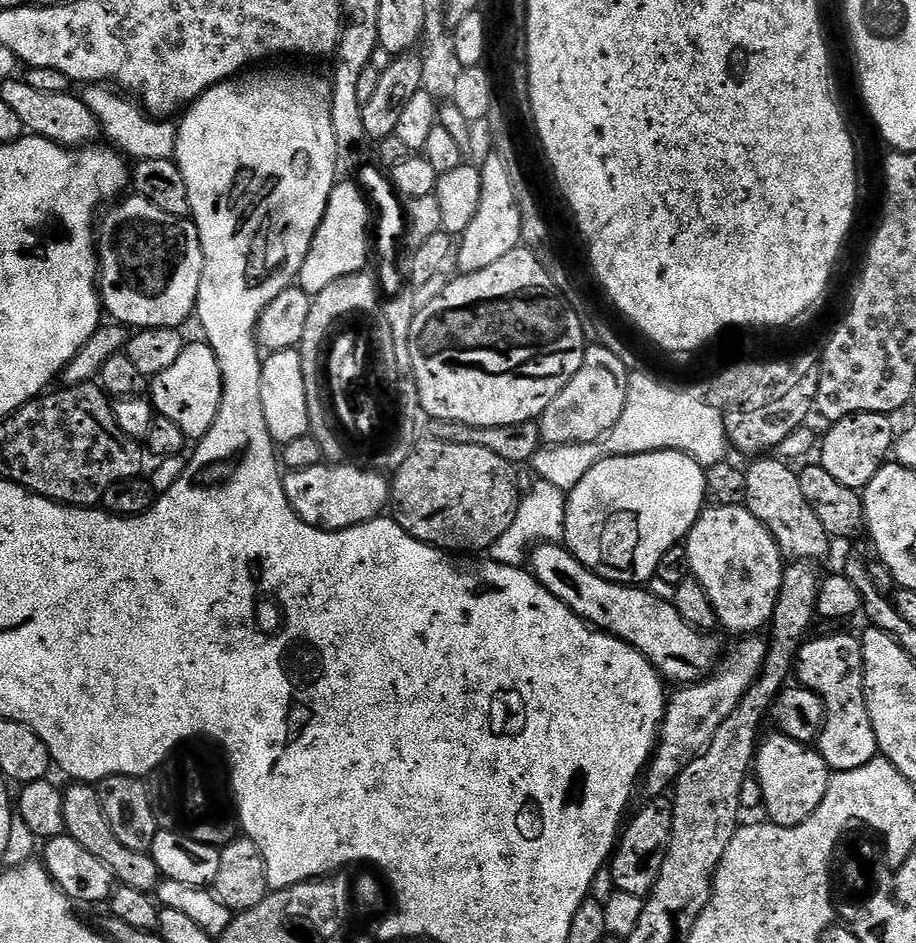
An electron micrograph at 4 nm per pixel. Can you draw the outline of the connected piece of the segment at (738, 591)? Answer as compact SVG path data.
M731 504L730 506L705 507L686 537L688 550L688 567L691 575L704 587L710 602L716 611L719 627L736 634L752 634L769 623L774 614L774 606L778 602L778 590L782 586L782 574L786 567L785 557L782 555L776 539L761 520L754 518L747 506Z

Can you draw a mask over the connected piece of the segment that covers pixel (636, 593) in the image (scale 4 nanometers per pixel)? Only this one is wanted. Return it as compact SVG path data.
M559 543L536 545L530 553L530 571L539 584L546 586L546 590L554 594L554 598L562 601L569 610L593 629L604 634L609 632L612 635L609 637L626 642L631 648L642 653L665 681L677 680L675 683L680 686L695 684L717 667L721 652L716 645L715 635L699 632L697 628L690 626L684 621L682 614L678 614L672 602L656 597L647 587L615 584L613 580L602 578L597 572L591 572L575 554Z

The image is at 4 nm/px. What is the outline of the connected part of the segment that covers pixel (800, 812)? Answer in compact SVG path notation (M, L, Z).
M783 734L775 735L759 745L754 757L754 776L760 783L762 808L768 811L767 819L783 828L793 828L806 822L806 818L818 810L822 798L826 798L830 769L815 747L799 744Z

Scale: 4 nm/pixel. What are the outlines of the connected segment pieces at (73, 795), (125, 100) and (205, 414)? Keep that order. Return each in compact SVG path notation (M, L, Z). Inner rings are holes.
M72 782L63 789L64 801L62 802L62 814L64 815L64 830L78 846L90 850L98 862L106 865L106 870L110 870L113 877L120 884L131 886L133 890L142 890L149 894L155 893L162 879L158 866L154 862L152 855L138 850L129 850L118 842L114 830L110 830L110 822L106 822L106 814L102 814L99 791L93 785L83 782Z
M88 86L83 89L82 99L93 112L99 124L99 131L108 135L113 145L125 157L139 162L150 158L173 159L176 154L176 128L171 123L161 122L144 111L135 99L117 94L108 86ZM116 95L116 96L115 96ZM133 156L133 157L132 157Z
M207 342L200 344L185 343L182 354L162 374L151 377L150 403L159 415L170 418L170 422L178 422L182 434L188 436L189 441L198 442L214 426L214 418L218 418L218 410L222 402L222 370L218 370L218 358Z

